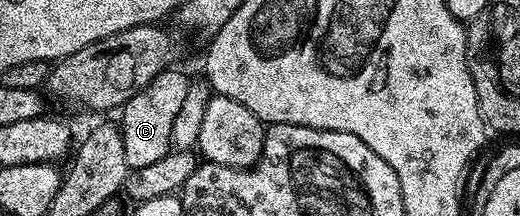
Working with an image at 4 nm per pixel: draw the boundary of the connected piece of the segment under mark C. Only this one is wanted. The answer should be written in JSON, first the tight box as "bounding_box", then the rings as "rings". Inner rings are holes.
{"bounding_box":[119,67,191,170],"rings":[[[170,67],[155,75],[147,87],[143,87],[119,110],[119,128],[122,133],[124,154],[130,170],[151,167],[151,163],[159,163],[173,149],[171,127],[175,127],[175,115],[183,108],[183,99],[187,99],[187,91],[191,78],[180,73],[177,67]]]}

